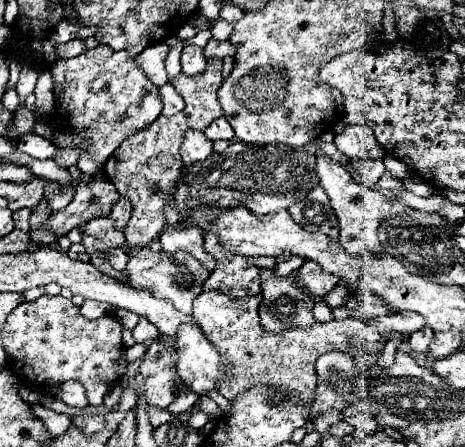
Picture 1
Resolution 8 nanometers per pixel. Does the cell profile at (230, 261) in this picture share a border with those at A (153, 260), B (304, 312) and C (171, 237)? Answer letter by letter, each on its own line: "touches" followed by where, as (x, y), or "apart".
A: touches (205, 281)
B: touches (259, 281)
C: touches (209, 253)

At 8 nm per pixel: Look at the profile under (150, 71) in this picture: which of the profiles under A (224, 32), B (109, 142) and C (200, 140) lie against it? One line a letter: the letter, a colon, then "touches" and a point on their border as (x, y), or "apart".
A: apart
B: touches (143, 73)
C: apart

